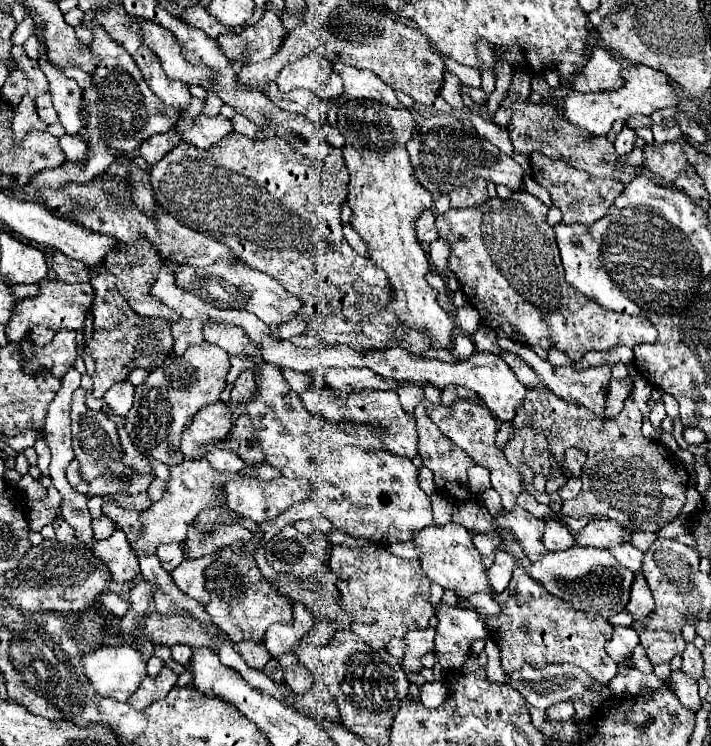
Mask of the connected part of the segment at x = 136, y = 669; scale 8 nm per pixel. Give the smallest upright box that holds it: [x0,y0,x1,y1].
[84,646,148,702]

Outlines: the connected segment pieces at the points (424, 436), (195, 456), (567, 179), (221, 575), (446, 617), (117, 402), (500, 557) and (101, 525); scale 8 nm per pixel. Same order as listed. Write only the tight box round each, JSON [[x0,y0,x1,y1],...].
[[414,404,472,502],[182,402,230,460],[530,152,624,224],[204,540,292,644],[436,604,488,670],[104,382,134,416],[488,552,514,592],[92,516,116,540]]

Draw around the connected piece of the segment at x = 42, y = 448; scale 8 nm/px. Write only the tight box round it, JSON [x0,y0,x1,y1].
[34,438,50,476]

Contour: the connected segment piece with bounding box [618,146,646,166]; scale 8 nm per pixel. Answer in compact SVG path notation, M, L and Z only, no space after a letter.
M634 146L634 150L630 152L630 154L626 154L626 158L620 158L620 166L622 164L638 164L638 166L644 166L644 150L642 148L638 148L638 146Z

